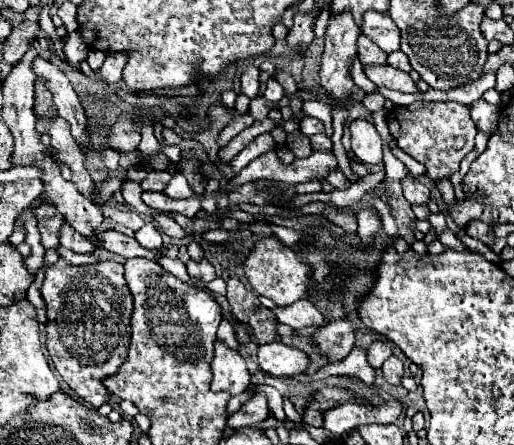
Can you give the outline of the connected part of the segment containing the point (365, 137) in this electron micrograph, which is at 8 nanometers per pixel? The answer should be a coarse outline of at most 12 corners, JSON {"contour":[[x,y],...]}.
{"contour":[[368,120],[350,124],[352,152],[364,164],[382,162],[382,140]]}

